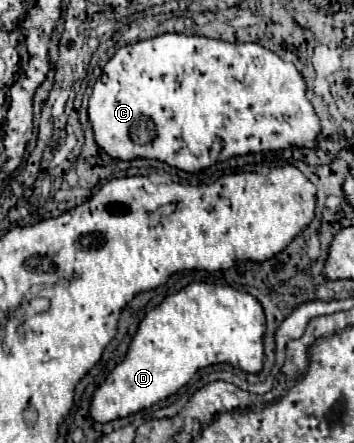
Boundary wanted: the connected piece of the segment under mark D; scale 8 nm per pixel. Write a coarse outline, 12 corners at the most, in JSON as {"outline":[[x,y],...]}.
{"outline":[[192,283],[138,325],[94,391],[108,423],[174,395],[198,369],[260,373],[264,309]]}

